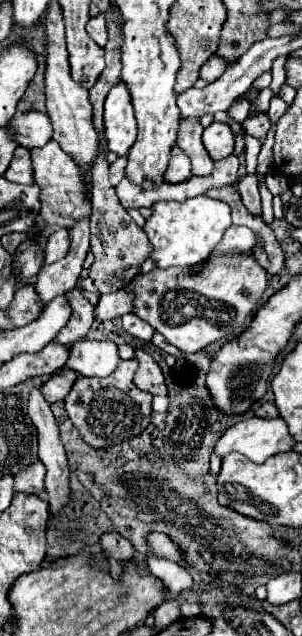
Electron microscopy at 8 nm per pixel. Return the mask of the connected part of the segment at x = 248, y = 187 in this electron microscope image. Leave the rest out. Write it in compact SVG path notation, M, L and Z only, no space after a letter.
M243 175L237 181L237 191L241 193L241 199L245 203L245 207L253 213L253 215L261 215L261 195L259 195L259 179L257 175Z

